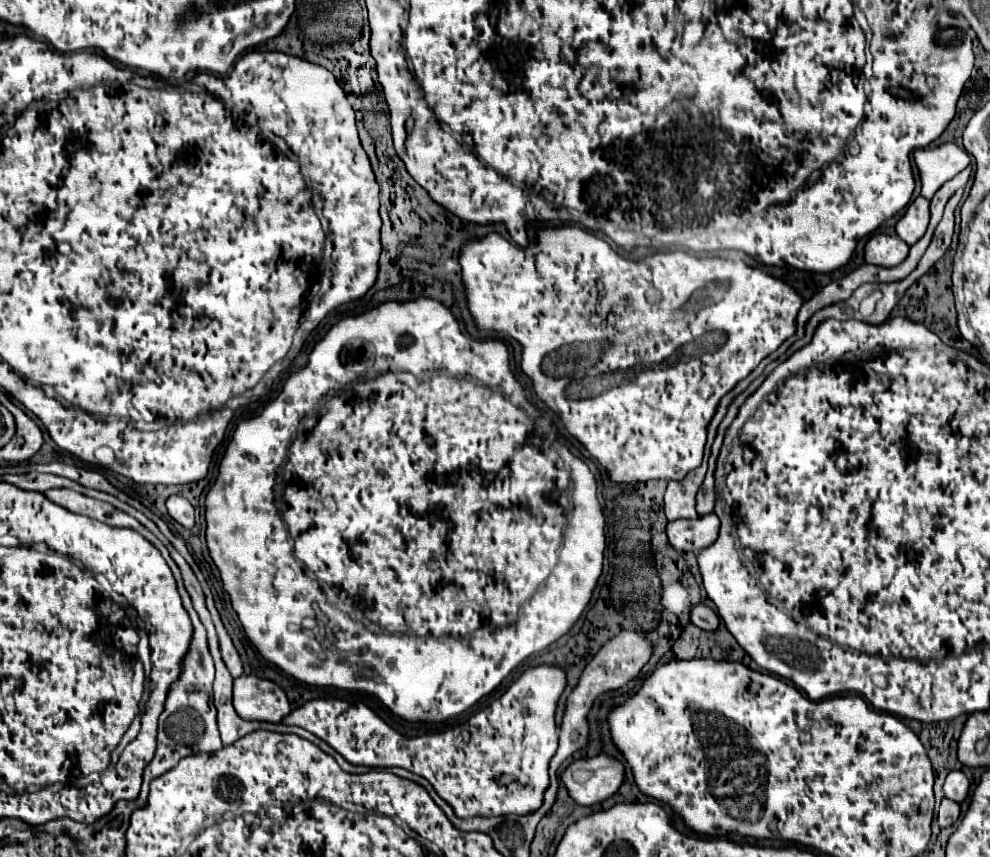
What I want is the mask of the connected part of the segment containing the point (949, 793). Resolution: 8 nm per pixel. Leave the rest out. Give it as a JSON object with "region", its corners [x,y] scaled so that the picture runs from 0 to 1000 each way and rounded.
{"region":[[[960,900],[954,911],[954,930],[966,937],[972,937],[978,930],[978,907],[972,900]]]}

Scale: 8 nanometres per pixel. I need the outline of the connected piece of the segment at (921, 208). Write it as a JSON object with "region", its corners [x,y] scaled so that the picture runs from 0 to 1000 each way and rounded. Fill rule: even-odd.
{"region":[[[925,230],[923,237],[911,251],[911,256],[905,260],[907,277],[911,281],[915,281],[917,286],[923,286],[935,272],[935,265],[937,265],[937,258],[939,258],[937,239],[939,239],[937,232]]]}

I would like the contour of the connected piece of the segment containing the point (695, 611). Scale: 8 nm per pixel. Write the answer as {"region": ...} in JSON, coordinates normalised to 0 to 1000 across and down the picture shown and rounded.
{"region":[[[711,704],[699,708],[697,725],[699,725],[703,732],[711,734],[711,736],[725,736],[725,732],[727,732],[727,720],[725,720],[717,708],[713,708]]]}

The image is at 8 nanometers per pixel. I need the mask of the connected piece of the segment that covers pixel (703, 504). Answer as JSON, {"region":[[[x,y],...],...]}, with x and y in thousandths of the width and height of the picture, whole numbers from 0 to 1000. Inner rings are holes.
{"region":[[[715,552],[715,557],[711,559],[711,566],[707,568],[705,580],[703,580],[703,596],[705,596],[705,601],[715,601],[715,599],[721,599],[721,589],[723,589],[721,557]]]}

